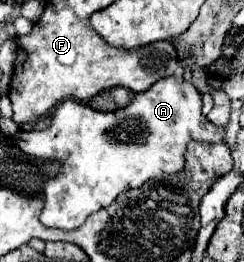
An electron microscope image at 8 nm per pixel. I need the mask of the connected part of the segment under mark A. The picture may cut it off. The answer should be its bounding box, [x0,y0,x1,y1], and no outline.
[16,77,224,229]

